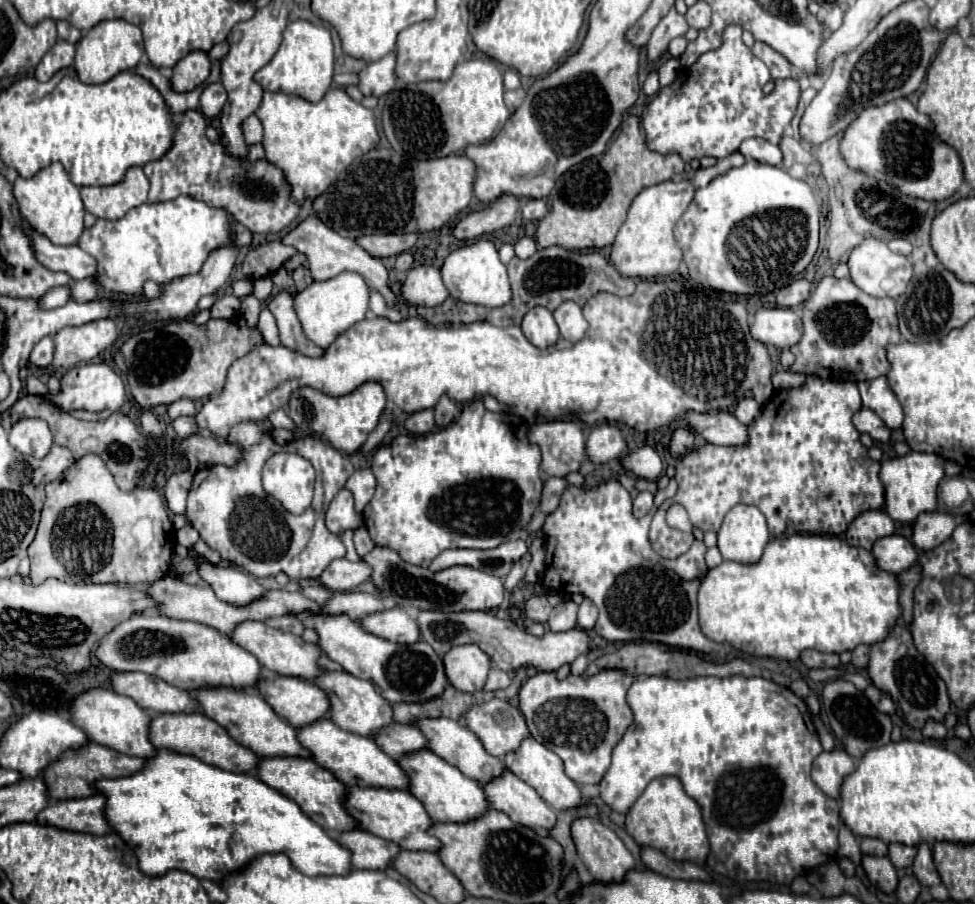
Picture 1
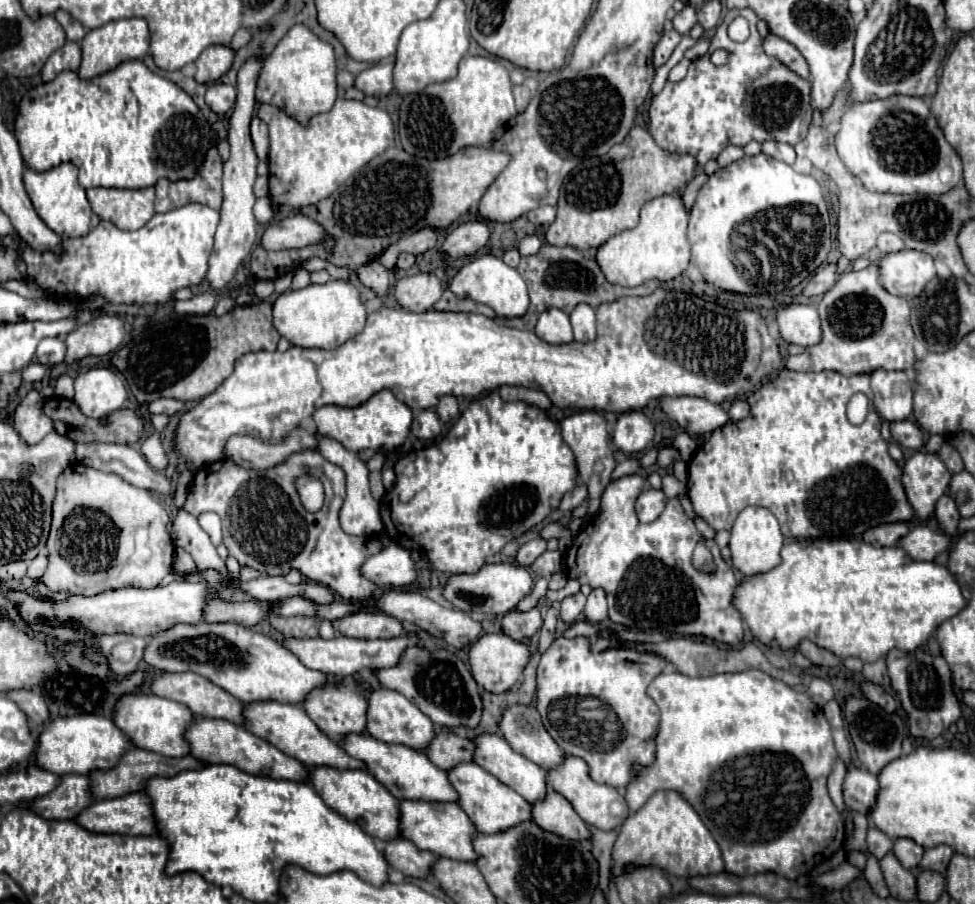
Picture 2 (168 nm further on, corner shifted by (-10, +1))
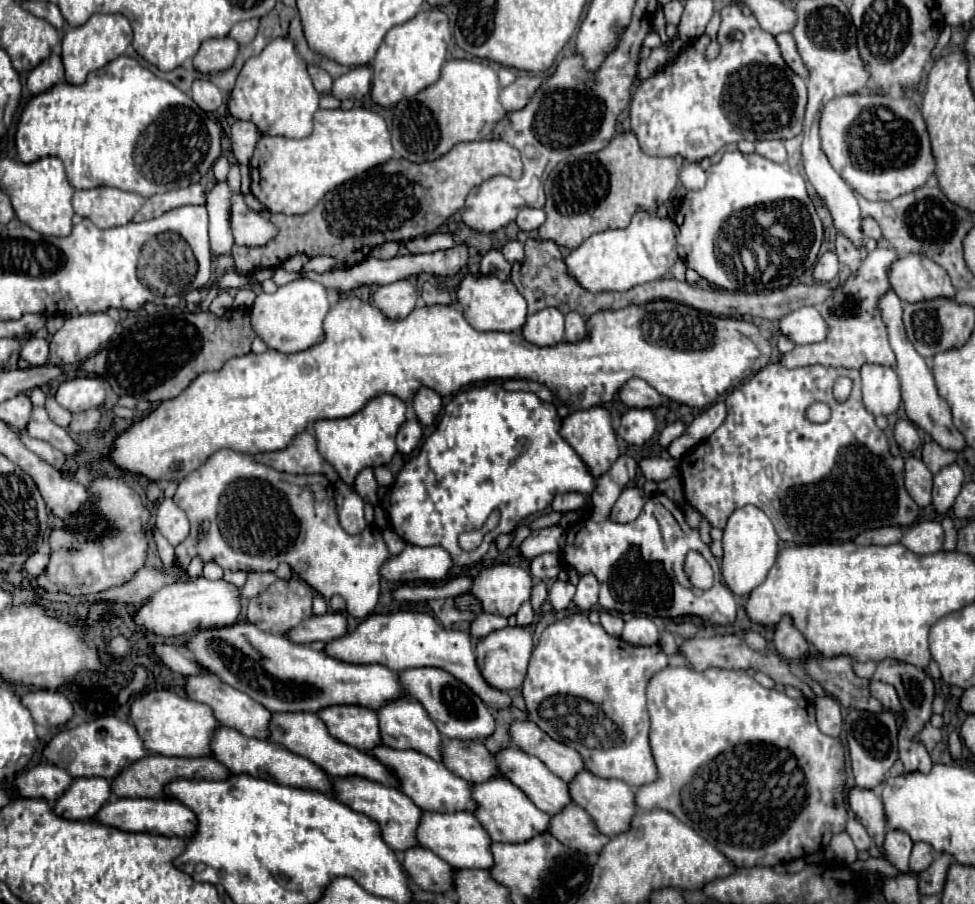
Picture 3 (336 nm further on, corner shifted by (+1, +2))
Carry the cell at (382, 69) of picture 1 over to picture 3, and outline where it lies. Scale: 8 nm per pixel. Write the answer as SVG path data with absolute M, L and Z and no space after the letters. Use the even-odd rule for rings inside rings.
M358 66L334 80L332 94L340 100L360 100L370 92L370 86L372 86L372 70L368 66Z

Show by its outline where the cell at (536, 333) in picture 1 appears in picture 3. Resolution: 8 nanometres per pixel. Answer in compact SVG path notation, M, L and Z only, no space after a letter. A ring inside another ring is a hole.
M554 308L538 310L526 318L522 336L534 346L554 346L564 340L564 314Z

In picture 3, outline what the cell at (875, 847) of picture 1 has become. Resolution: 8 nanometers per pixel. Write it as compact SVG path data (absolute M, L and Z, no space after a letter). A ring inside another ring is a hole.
M850 818L850 820L848 820L846 832L850 834L850 838L854 840L854 846L856 846L858 850L868 850L868 848L874 844L874 840L872 840L870 834L868 834L868 830L866 830L856 818Z

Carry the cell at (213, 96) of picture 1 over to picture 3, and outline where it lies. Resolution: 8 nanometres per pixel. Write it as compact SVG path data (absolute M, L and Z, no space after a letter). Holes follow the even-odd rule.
M196 80L192 84L190 96L206 112L218 110L222 106L222 102L224 102L224 92L218 86L214 86L210 80Z

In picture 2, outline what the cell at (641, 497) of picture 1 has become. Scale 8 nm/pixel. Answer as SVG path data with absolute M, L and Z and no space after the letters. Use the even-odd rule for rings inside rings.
M655 489L643 491L635 503L635 511L637 511L639 521L641 523L655 521L661 515L661 511L665 509L665 503L667 503L667 497L663 491L655 491Z

